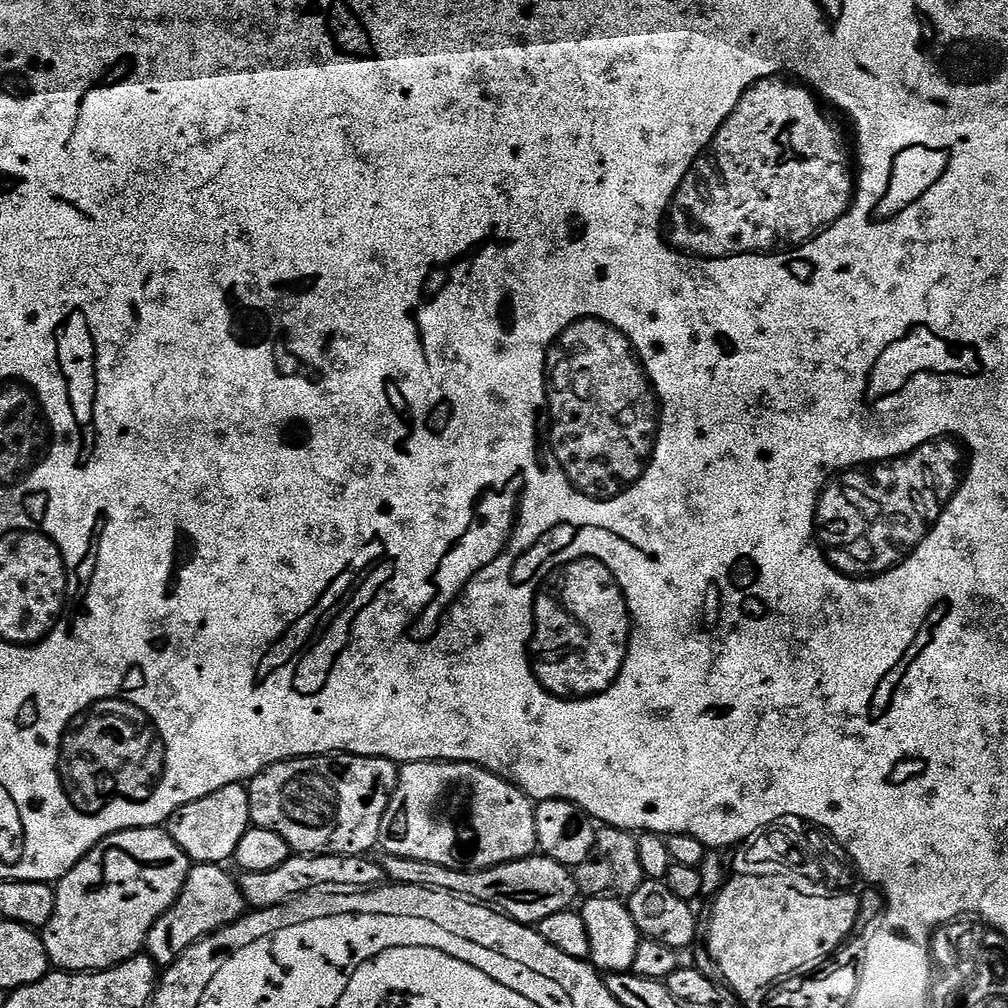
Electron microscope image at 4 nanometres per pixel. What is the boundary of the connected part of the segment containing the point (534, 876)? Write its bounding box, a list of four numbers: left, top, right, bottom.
[382,854,578,926]

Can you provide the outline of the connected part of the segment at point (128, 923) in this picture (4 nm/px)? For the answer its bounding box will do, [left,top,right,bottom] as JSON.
[42,826,189,972]

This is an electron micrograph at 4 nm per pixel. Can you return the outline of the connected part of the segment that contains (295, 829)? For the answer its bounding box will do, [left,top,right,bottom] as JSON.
[247,754,398,856]

